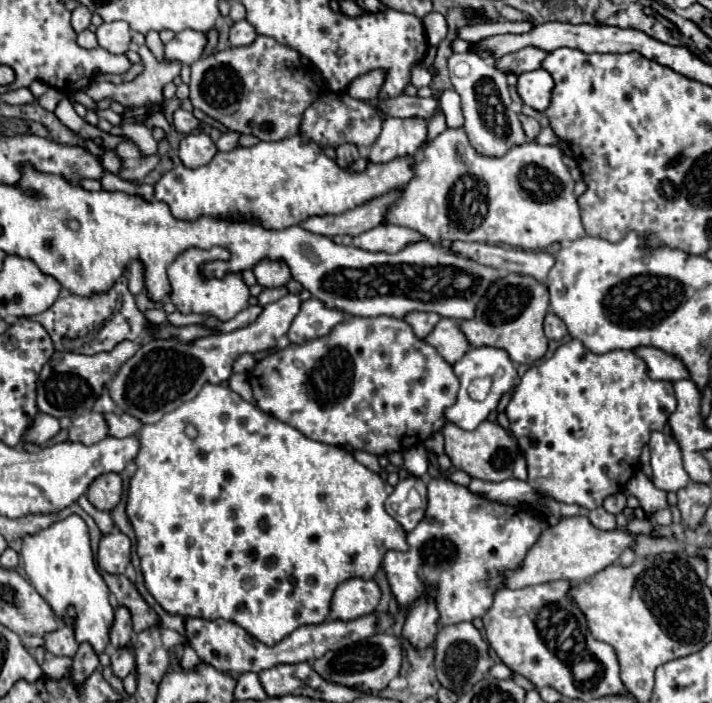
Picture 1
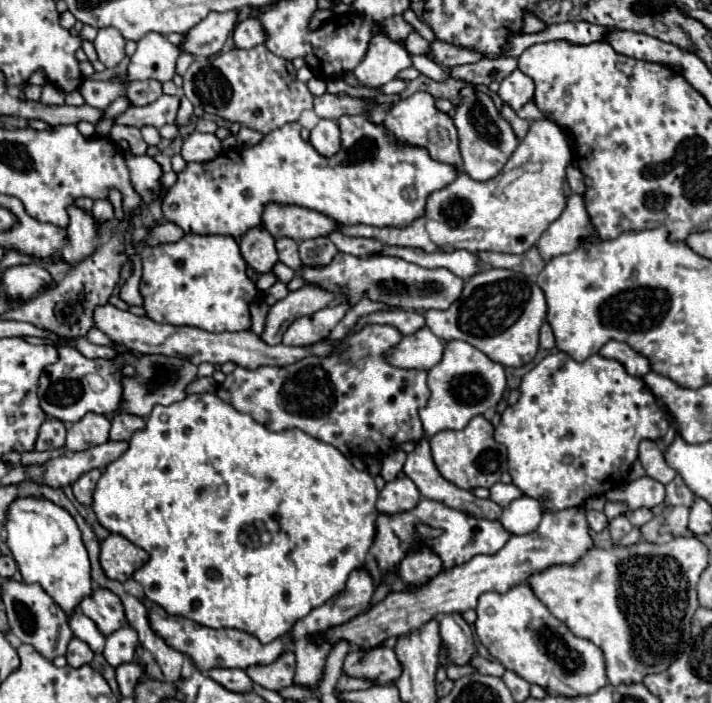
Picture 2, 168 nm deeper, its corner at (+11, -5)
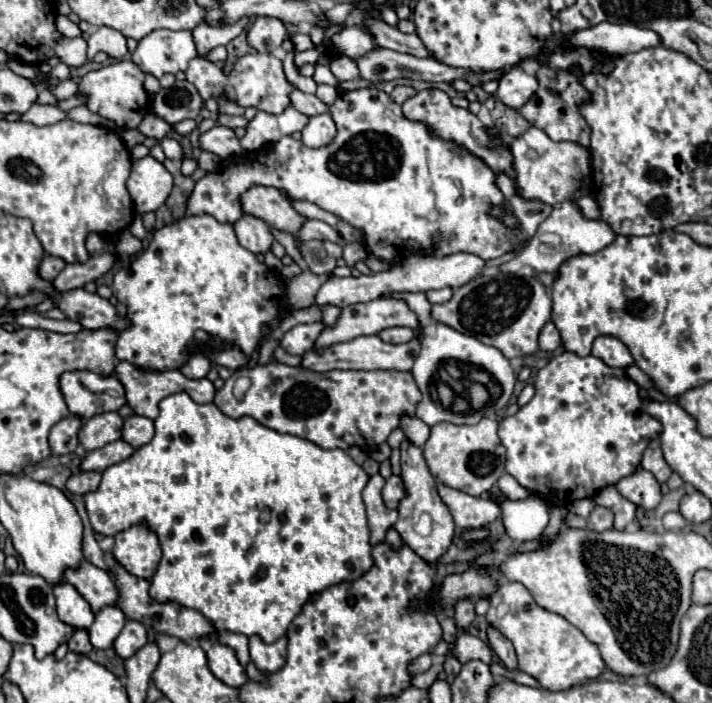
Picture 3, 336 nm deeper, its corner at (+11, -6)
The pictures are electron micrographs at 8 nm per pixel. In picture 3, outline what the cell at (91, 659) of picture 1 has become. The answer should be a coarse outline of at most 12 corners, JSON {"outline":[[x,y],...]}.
{"outline":[[76,630],[68,640],[68,650],[88,654],[92,644],[88,632]]}

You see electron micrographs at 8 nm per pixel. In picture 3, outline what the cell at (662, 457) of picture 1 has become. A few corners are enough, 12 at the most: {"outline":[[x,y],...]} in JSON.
{"outline":[[652,440],[642,454],[644,470],[660,484],[670,478],[670,466],[662,456],[658,440]]}

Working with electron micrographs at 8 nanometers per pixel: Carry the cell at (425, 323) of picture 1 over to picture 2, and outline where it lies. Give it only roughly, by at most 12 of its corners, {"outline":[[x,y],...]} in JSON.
{"outline":[[376,311],[356,321],[354,331],[372,323],[410,335],[424,327],[418,311]]}

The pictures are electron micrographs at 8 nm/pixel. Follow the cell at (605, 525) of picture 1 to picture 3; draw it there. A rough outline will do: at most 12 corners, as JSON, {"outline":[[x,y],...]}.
{"outline":[[596,506],[588,520],[592,530],[612,528],[614,514]]}

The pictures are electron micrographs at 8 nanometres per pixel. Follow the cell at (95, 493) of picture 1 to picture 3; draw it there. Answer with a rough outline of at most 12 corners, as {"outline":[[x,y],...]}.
{"outline":[[76,472],[68,478],[70,494],[84,496],[100,484],[100,472]]}

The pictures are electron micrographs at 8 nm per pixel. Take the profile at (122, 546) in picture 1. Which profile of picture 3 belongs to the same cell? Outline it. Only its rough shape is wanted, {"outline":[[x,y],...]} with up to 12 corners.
{"outline":[[146,526],[114,536],[112,554],[136,578],[152,578],[162,556]]}

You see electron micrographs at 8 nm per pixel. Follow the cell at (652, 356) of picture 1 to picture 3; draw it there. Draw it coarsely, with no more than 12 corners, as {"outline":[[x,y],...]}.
{"outline":[[600,336],[592,356],[608,366],[634,364],[628,348],[614,336]]}

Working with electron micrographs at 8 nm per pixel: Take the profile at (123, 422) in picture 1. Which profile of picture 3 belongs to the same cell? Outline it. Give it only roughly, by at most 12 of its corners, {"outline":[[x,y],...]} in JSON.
{"outline":[[130,416],[122,426],[122,440],[134,448],[148,444],[154,422]]}

